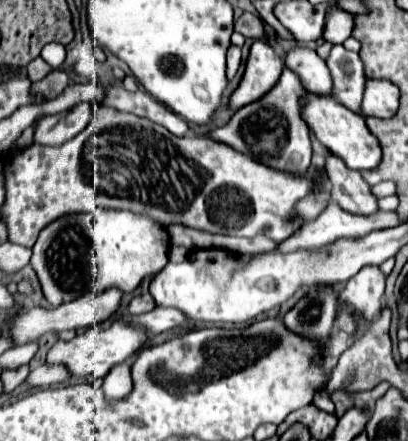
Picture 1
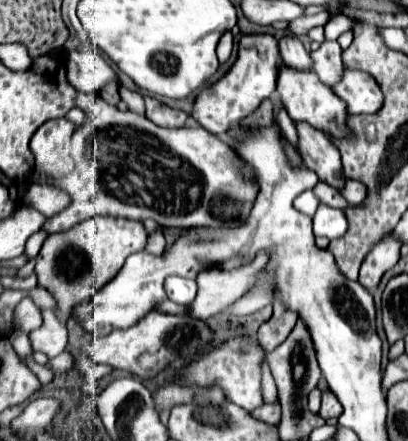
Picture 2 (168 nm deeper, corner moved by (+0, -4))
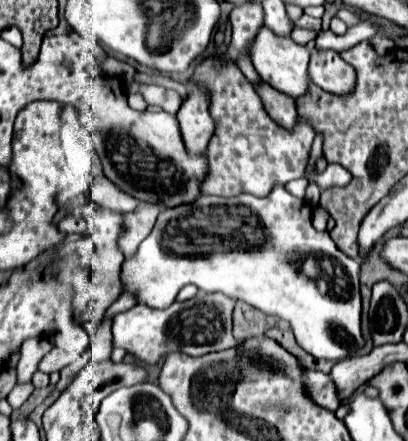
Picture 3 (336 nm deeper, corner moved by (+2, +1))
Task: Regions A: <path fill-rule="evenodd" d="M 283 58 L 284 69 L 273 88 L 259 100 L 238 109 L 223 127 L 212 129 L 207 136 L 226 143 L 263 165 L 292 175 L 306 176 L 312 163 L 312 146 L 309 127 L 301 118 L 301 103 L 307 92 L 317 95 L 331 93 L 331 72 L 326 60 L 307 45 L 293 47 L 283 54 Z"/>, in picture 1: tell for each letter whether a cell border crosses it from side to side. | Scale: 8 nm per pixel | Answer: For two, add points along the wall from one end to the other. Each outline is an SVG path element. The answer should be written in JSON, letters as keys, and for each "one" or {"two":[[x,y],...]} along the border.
{"A":{"two":[[284,68],[289,68],[298,77],[302,86],[307,91]]}}

